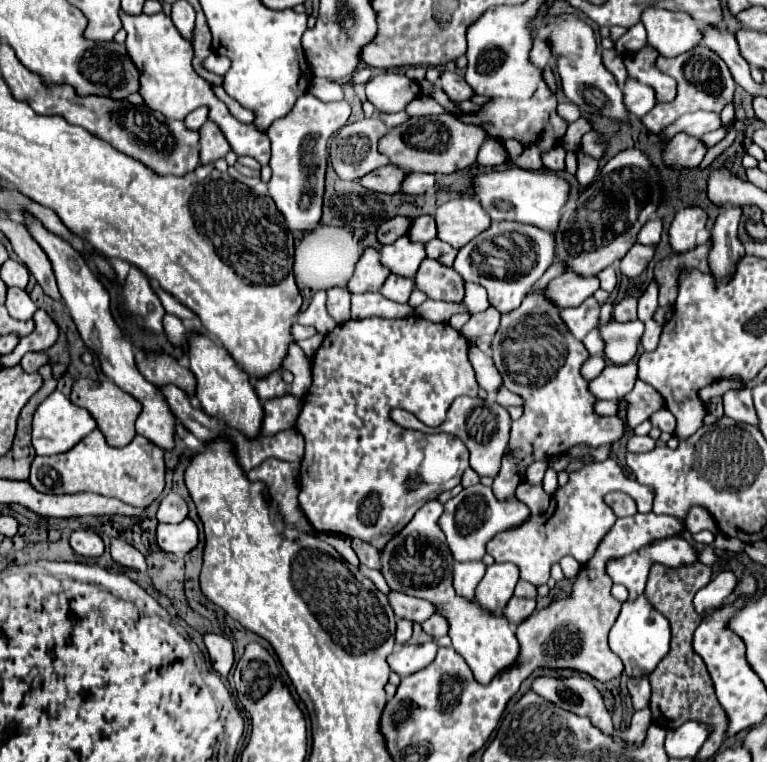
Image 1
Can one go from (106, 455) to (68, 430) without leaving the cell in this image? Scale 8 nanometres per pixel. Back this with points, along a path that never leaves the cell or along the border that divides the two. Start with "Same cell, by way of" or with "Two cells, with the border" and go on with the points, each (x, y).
Two cells, with the border (35, 455), (54, 455), (67, 452), (78, 444), (82, 438), (88, 436), (92, 430), (97, 429)

